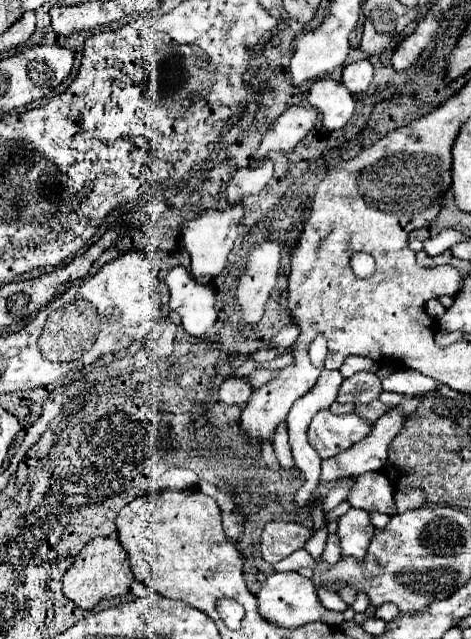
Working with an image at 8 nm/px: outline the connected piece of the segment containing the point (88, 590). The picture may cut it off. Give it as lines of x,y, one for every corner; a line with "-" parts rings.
94,537
80,549
80,553
74,557
74,563
64,573
62,593
64,597
74,601
80,609
92,609
102,599
126,595
130,591
132,581
134,581
134,575
130,571
128,559
120,543
110,537

